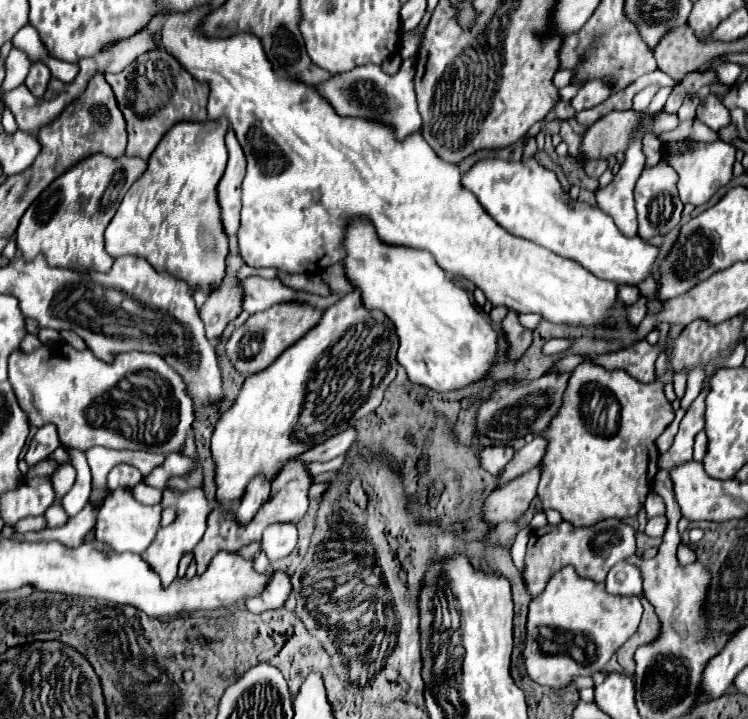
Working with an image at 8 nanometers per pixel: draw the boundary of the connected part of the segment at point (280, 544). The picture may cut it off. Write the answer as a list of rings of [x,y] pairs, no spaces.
[[[272,524],[264,530],[262,536],[262,550],[270,560],[280,560],[288,556],[298,544],[298,530],[296,524]]]

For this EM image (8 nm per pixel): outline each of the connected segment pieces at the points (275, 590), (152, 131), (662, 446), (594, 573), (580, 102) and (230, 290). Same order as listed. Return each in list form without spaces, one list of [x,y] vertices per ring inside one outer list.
[[[276,570],[270,584],[266,586],[266,590],[262,592],[262,596],[256,596],[256,598],[248,598],[246,600],[246,608],[250,612],[266,612],[266,610],[274,610],[274,608],[280,608],[286,604],[288,596],[292,592],[292,584],[290,584],[290,576],[286,572],[280,572]]]
[[[150,50],[144,54],[144,60],[126,66],[118,74],[106,74],[106,82],[112,86],[118,106],[126,118],[128,130],[128,156],[148,160],[162,136],[178,122],[194,120],[206,122],[206,102],[208,102],[208,84],[196,82],[174,56],[162,50]]]
[[[680,408],[678,412],[675,412],[675,417],[666,430],[656,440],[660,454],[665,453],[672,445],[675,435],[678,432],[679,424],[684,417],[684,410]]]
[[[618,518],[600,520],[592,526],[574,526],[568,522],[560,522],[558,526],[548,524],[540,530],[532,530],[530,534],[524,578],[528,582],[532,596],[538,596],[546,588],[548,580],[564,566],[574,566],[580,576],[604,582],[610,568],[616,562],[626,562],[634,552],[636,552],[634,530]]]
[[[590,80],[590,82],[586,82],[586,84],[578,90],[578,94],[570,100],[570,106],[572,106],[576,112],[580,112],[580,110],[592,108],[592,106],[598,106],[598,104],[604,102],[608,96],[610,96],[610,90],[608,90],[608,86],[606,86],[604,82],[600,82],[600,80]]]
[[[232,236],[230,240],[230,254],[228,254],[228,276],[220,290],[210,292],[206,304],[200,310],[200,318],[206,326],[206,336],[210,340],[216,340],[228,322],[232,322],[242,312],[242,300],[244,300],[244,288],[240,288],[238,270],[244,264],[244,258],[238,252],[238,238]]]

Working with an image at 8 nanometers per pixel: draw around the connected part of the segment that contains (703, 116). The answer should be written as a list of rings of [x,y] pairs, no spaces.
[[[714,94],[701,100],[696,110],[696,118],[715,132],[731,123],[729,110],[721,104]]]

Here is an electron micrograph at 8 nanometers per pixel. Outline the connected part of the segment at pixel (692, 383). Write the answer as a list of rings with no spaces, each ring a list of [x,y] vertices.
[[[700,364],[700,366],[693,368],[687,376],[686,391],[680,402],[681,407],[685,410],[689,408],[702,389],[706,377],[704,375],[704,368],[704,364]]]

